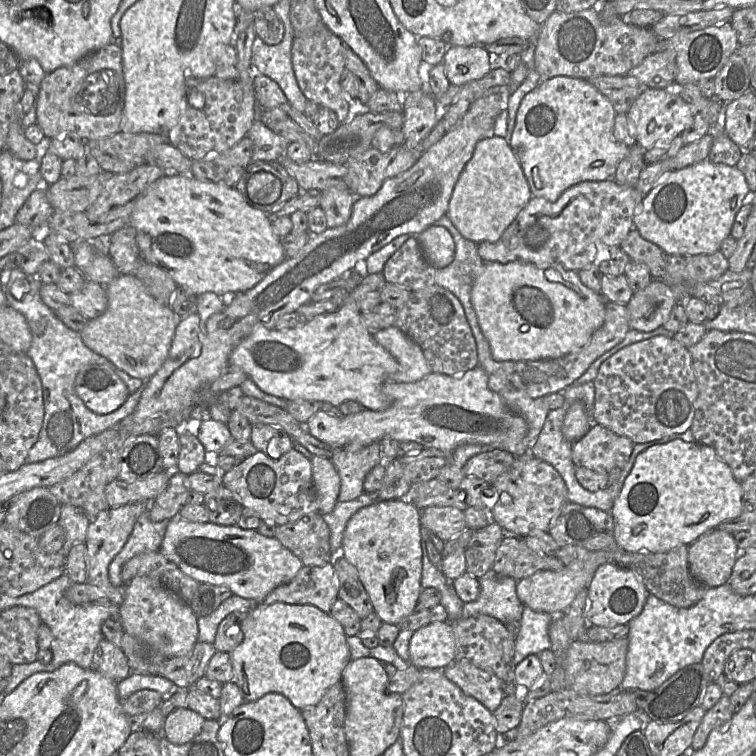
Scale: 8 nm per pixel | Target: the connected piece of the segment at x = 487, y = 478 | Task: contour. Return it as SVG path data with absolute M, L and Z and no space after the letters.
M492 449L473 456L462 469L466 477L476 477L492 485L511 468L515 459L510 452Z

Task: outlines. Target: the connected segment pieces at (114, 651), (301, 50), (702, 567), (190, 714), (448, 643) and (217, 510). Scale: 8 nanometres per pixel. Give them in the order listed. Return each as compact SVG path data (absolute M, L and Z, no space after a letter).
M105 638L94 651L92 669L117 683L131 673L128 659L122 649Z
M328 27L308 37L294 36L292 41L292 65L298 85L307 98L332 109L341 123L349 116L351 102L341 86L341 75L345 69L345 44Z
M714 528L688 547L688 566L692 577L705 587L729 582L739 554L734 537Z
M179 708L165 719L165 737L173 744L185 744L201 732L204 722L205 719L197 712L189 708Z
M450 621L430 622L413 632L410 664L419 669L444 669L455 660L456 645Z
M224 484L204 494L209 521L222 526L237 525L244 506Z

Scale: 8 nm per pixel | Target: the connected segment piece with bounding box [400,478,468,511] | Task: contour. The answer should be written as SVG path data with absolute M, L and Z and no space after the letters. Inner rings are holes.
M438 479L412 483L408 493L400 500L413 503L421 511L429 506L454 507L462 511L468 507L462 490L454 490Z

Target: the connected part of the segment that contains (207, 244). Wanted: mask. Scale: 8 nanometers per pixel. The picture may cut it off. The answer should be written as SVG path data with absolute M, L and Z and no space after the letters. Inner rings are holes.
M188 174L165 175L135 200L129 225L136 231L142 258L165 270L177 287L189 294L199 296L212 292L228 297L248 291L286 259L281 238L274 232L269 215L252 207L235 187L204 182Z

